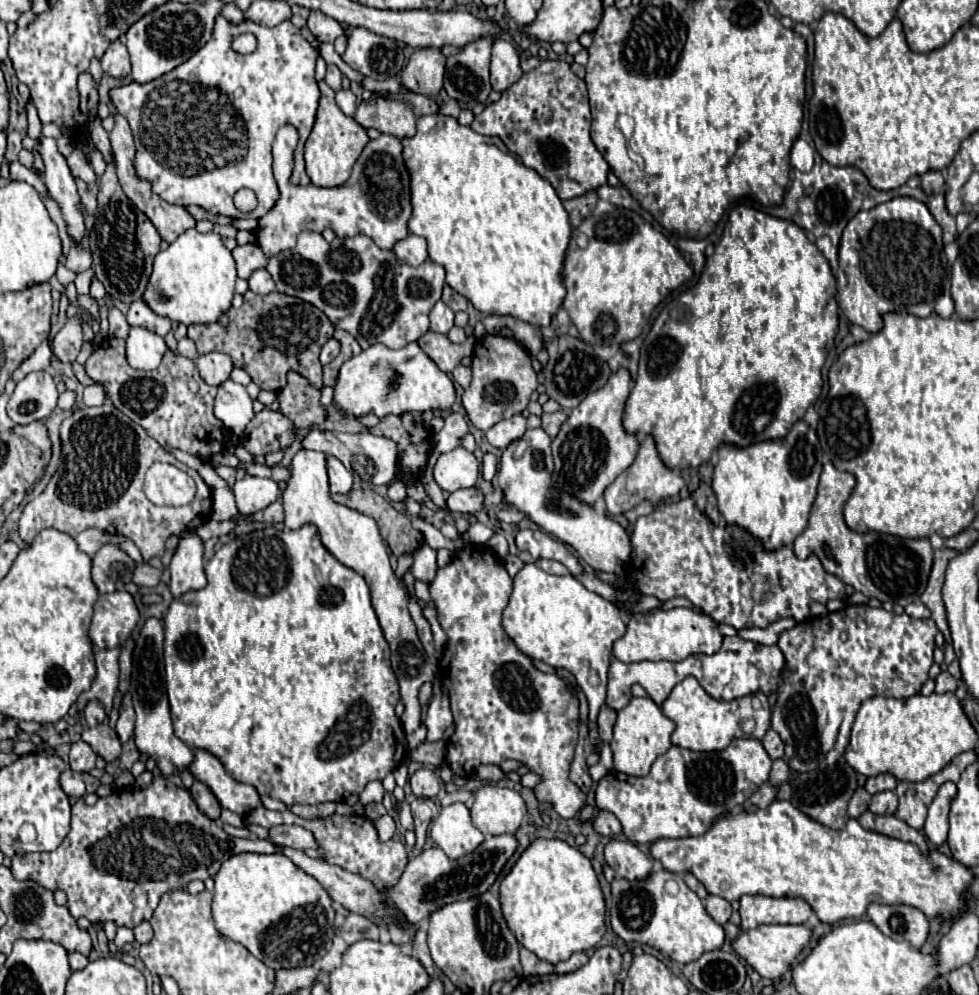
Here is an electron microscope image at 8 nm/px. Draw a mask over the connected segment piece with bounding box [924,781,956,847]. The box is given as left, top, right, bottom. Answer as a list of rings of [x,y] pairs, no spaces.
[[[948,781],[940,787],[936,799],[928,807],[928,819],[926,819],[926,825],[924,825],[924,833],[934,847],[940,847],[942,843],[946,843],[948,811],[950,811],[950,799],[954,795],[956,795],[956,785]]]

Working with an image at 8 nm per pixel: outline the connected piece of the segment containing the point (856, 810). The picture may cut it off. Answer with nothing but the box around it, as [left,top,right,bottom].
[848,787,870,817]

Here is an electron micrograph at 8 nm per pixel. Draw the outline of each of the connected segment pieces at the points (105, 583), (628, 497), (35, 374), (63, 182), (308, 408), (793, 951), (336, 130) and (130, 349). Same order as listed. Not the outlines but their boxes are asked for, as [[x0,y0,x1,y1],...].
[[92,545,134,593],[604,435,684,515],[8,371,58,425],[38,135,84,239],[278,373,326,429],[732,925,810,979],[304,81,370,187],[126,327,166,371]]

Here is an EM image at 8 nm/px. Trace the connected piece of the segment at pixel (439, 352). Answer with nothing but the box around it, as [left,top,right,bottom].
[418,331,474,373]

